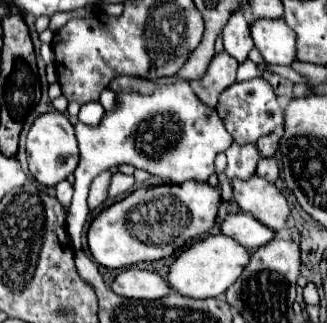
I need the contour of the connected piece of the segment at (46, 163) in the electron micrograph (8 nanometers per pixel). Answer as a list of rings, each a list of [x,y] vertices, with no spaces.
[[[61,112],[41,114],[33,122],[27,134],[27,158],[29,158],[29,172],[45,186],[55,186],[77,168],[77,160],[79,160],[77,138],[73,134],[73,124],[65,114]]]

